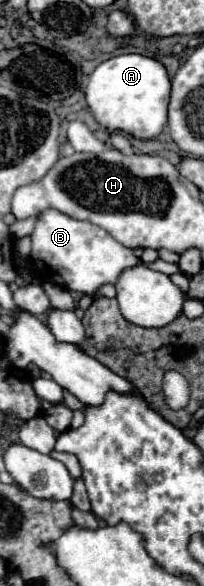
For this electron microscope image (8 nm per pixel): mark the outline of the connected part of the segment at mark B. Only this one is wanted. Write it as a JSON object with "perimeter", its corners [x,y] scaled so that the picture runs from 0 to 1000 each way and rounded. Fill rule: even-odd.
{"perimeter":[[[211,358],[181,369],[172,392],[152,399],[152,437],[181,451],[191,461],[240,468],[260,481],[309,485],[348,498],[426,502],[456,505],[475,495],[515,485],[564,485],[583,478],[583,468],[642,454],[730,454],[740,461],[799,464],[799,468],[848,468],[877,464],[858,451],[828,451],[809,444],[760,444],[740,451],[711,451],[662,430],[574,410],[554,410],[505,389],[446,382],[446,379],[387,379],[289,358]]]}

